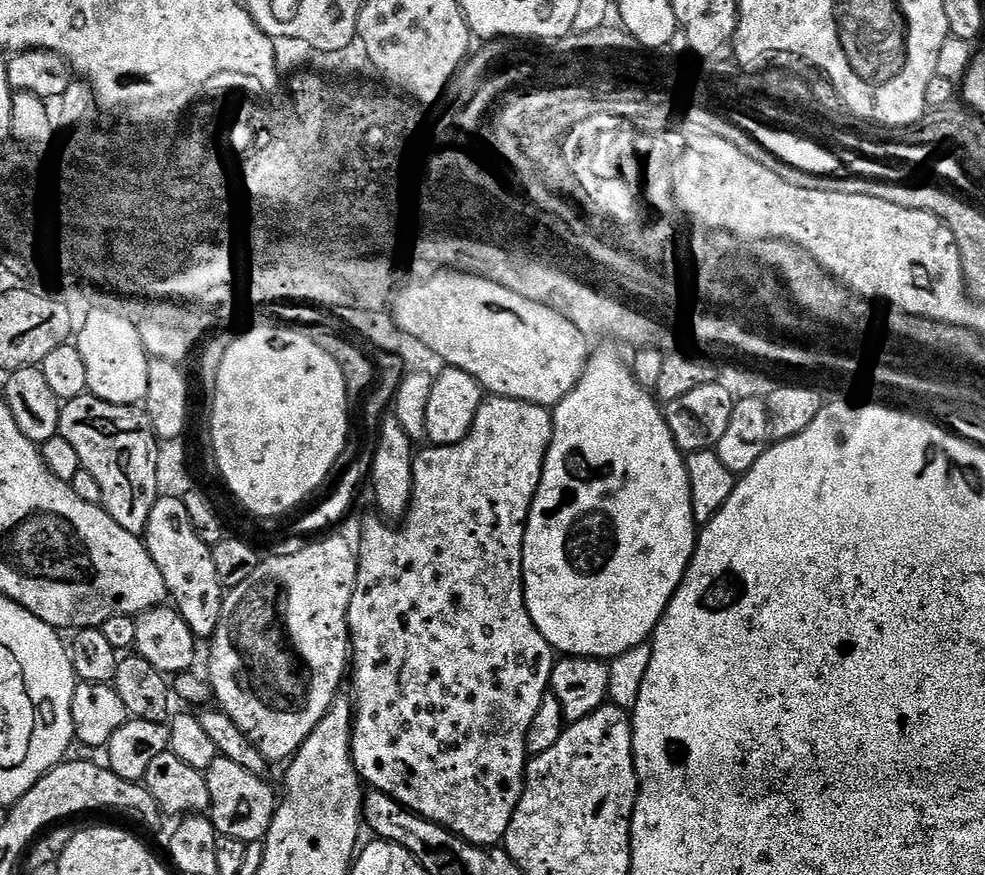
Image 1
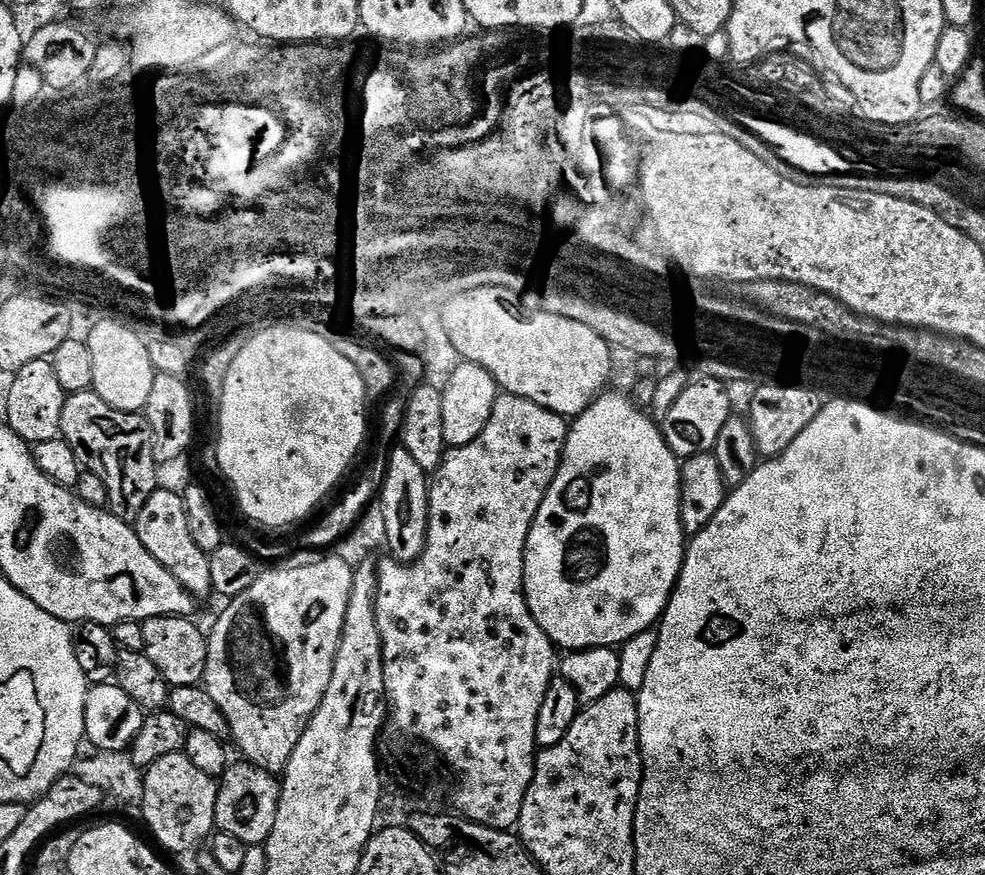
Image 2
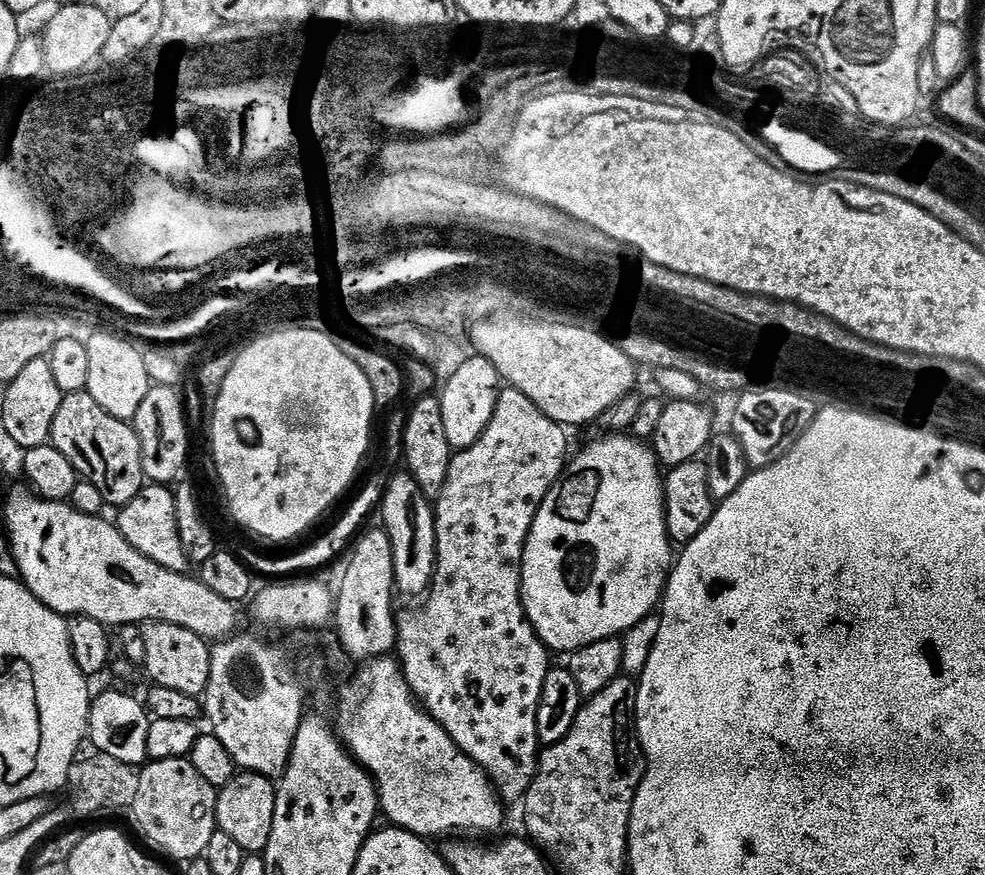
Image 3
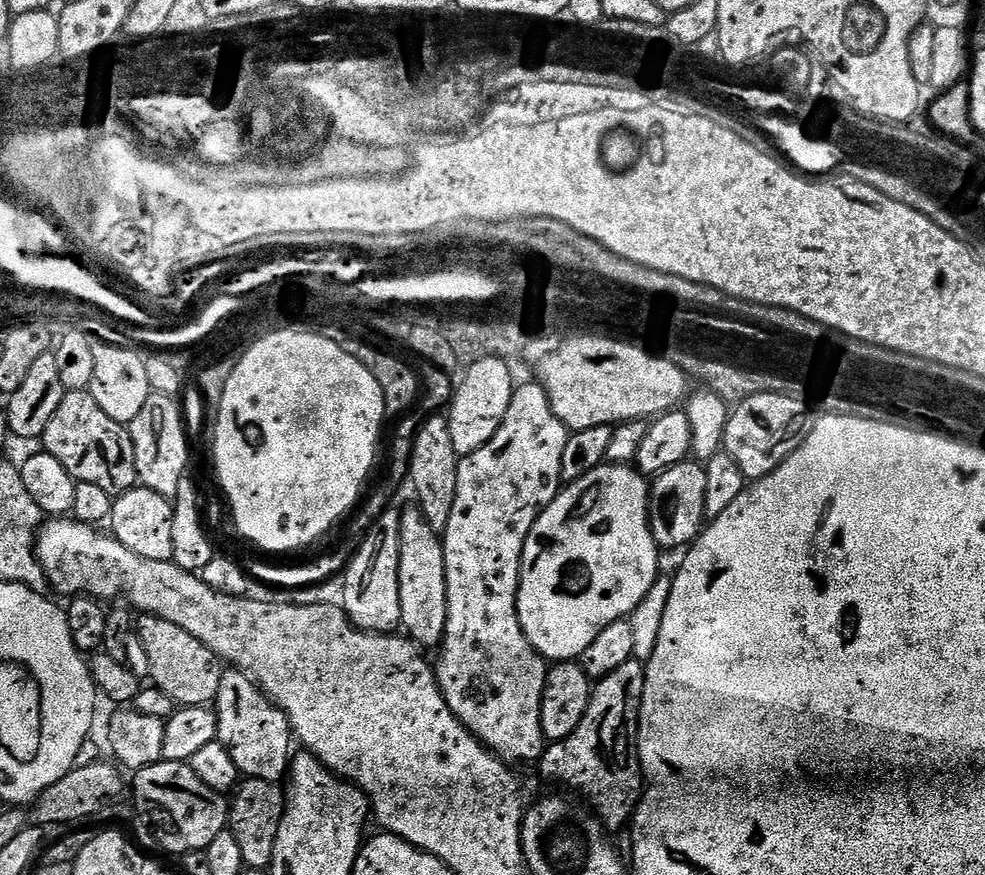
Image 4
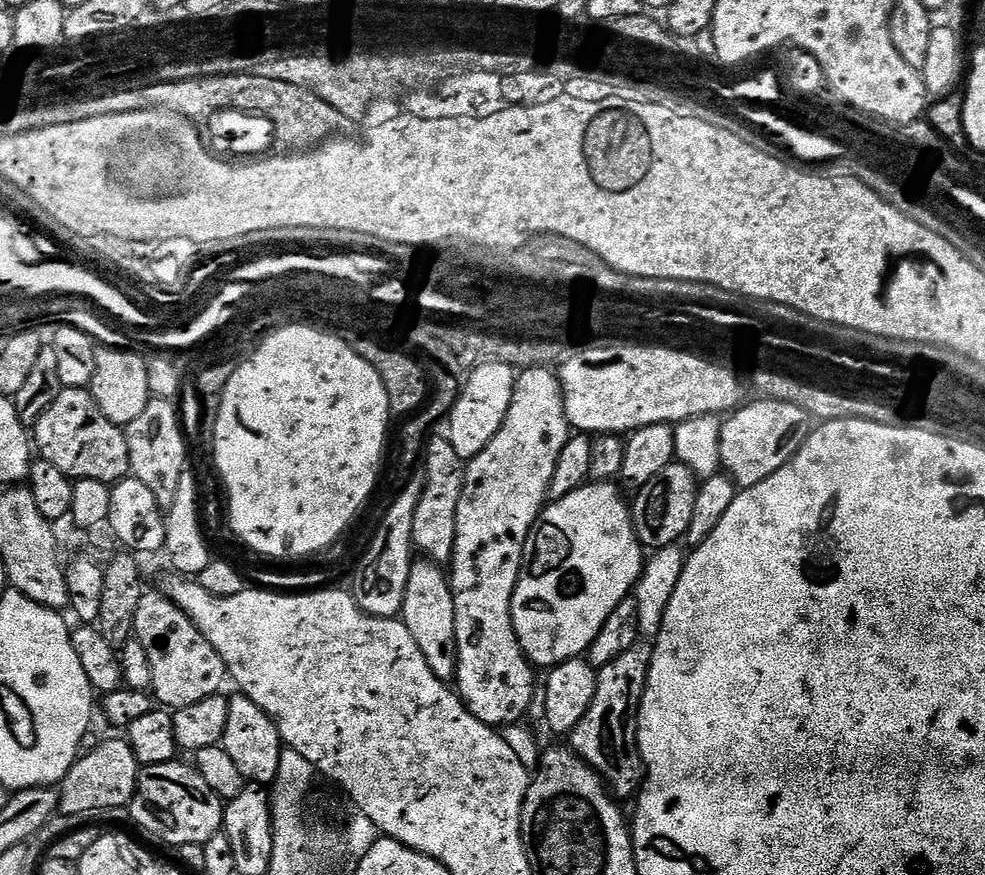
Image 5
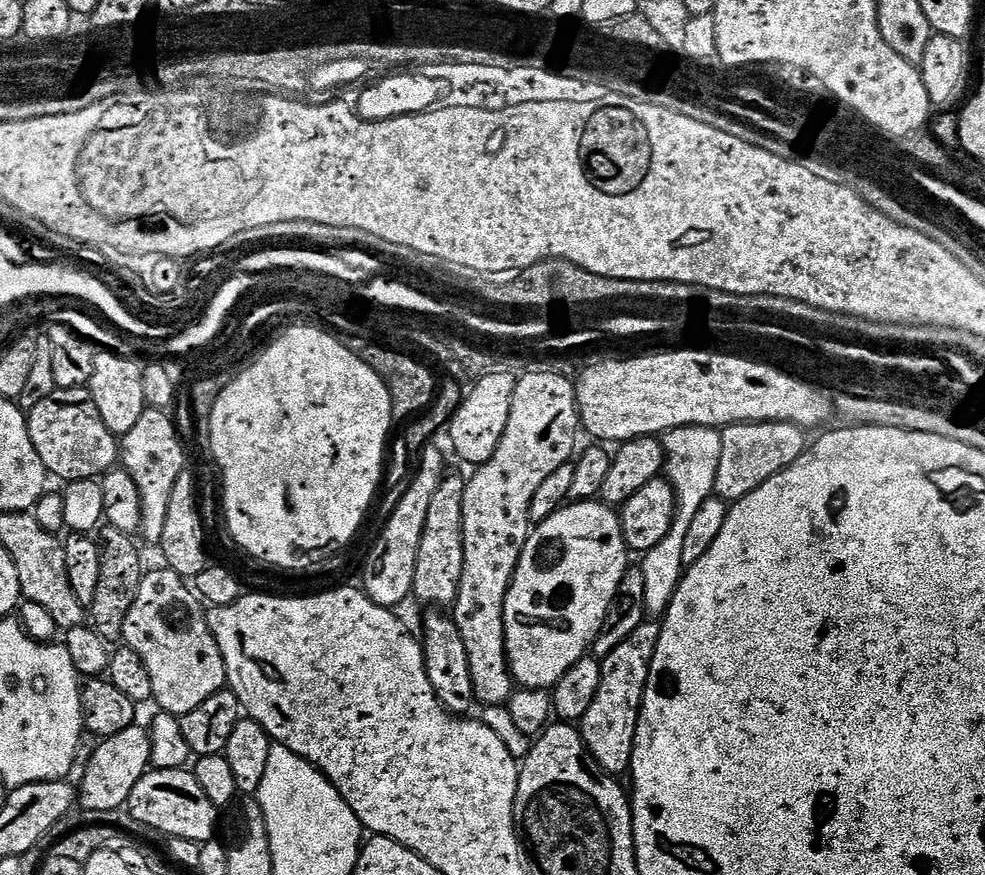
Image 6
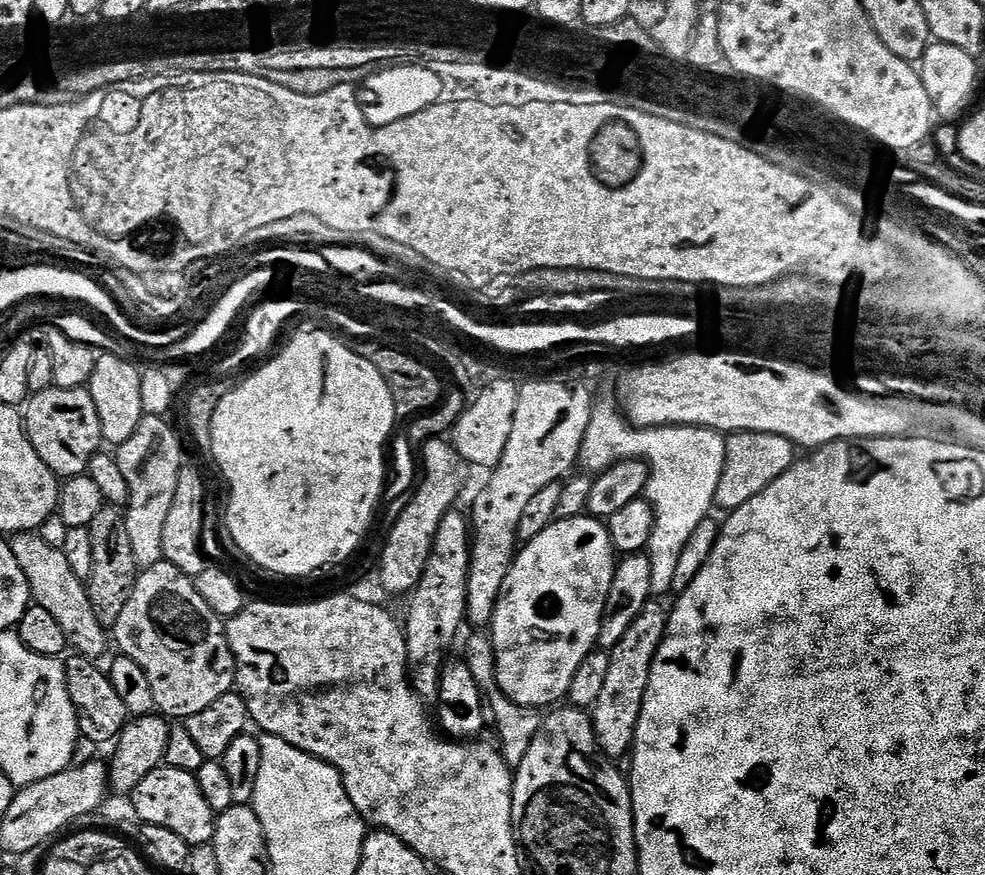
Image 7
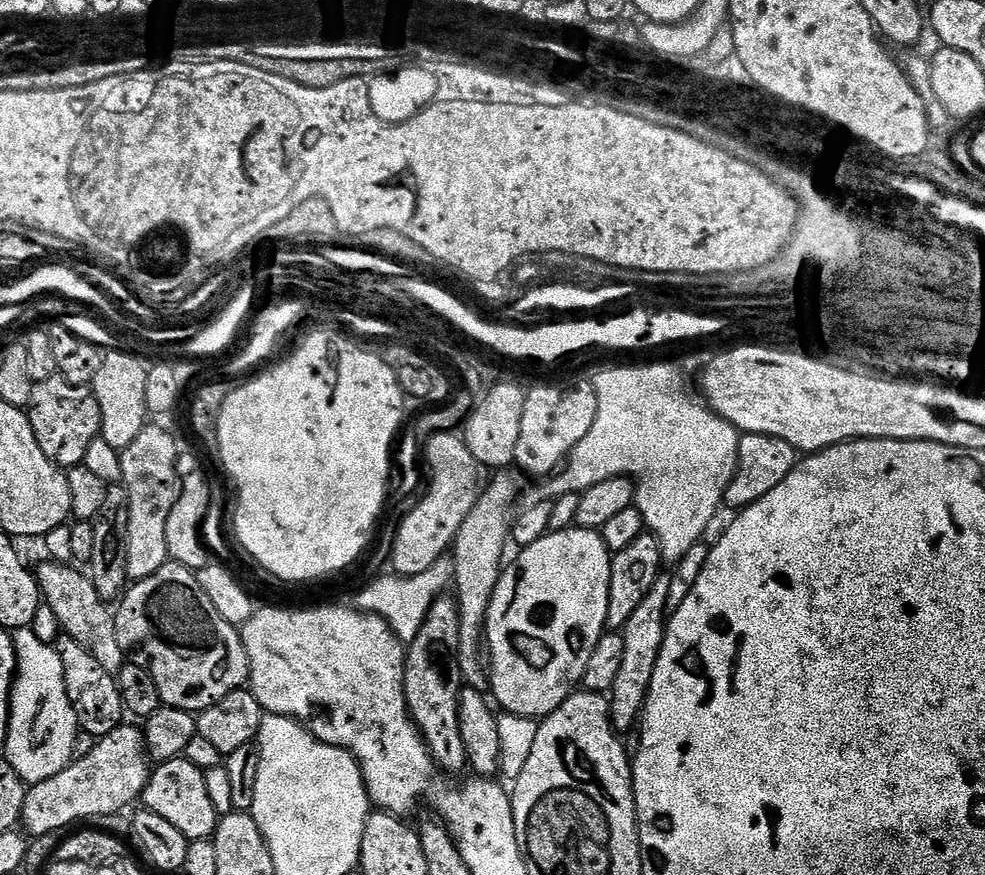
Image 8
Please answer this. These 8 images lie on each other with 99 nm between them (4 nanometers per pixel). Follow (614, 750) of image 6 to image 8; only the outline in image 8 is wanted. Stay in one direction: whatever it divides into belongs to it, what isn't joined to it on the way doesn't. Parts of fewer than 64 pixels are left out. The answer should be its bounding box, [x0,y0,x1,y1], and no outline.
[610,574,674,730]

